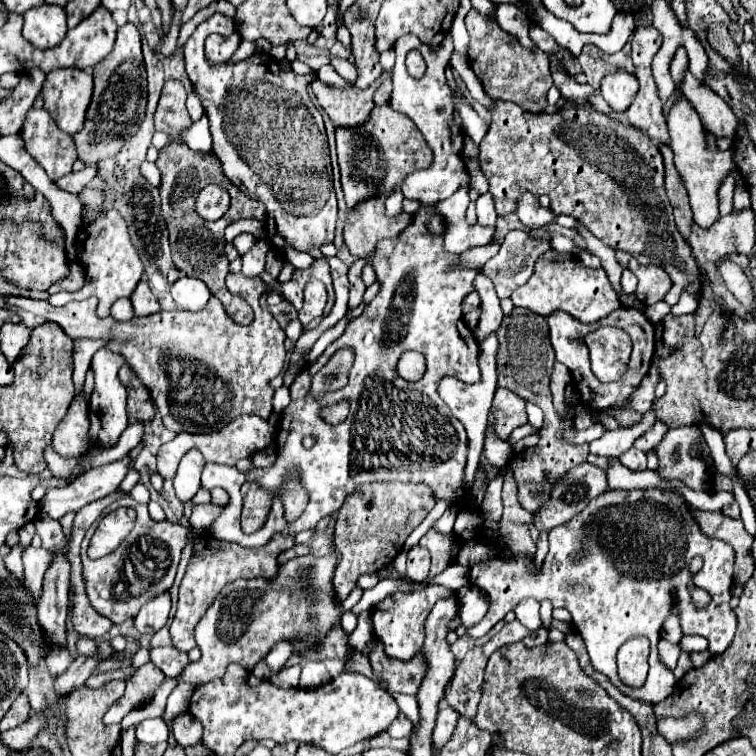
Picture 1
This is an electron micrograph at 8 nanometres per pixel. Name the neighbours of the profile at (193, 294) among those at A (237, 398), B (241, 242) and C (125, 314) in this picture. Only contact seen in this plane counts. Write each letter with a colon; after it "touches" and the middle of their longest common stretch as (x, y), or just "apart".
A: touches (199, 310)
B: apart
C: apart

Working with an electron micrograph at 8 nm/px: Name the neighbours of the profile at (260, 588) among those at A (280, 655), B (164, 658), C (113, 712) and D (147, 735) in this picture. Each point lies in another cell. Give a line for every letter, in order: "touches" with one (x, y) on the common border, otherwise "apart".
A: touches (282, 641)
B: touches (180, 673)
C: touches (154, 691)
D: touches (147, 719)

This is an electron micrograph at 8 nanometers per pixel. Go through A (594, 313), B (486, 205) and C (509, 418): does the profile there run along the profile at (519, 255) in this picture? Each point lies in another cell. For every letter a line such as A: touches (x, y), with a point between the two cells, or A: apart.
A: touches (531, 274)
B: apart
C: apart

